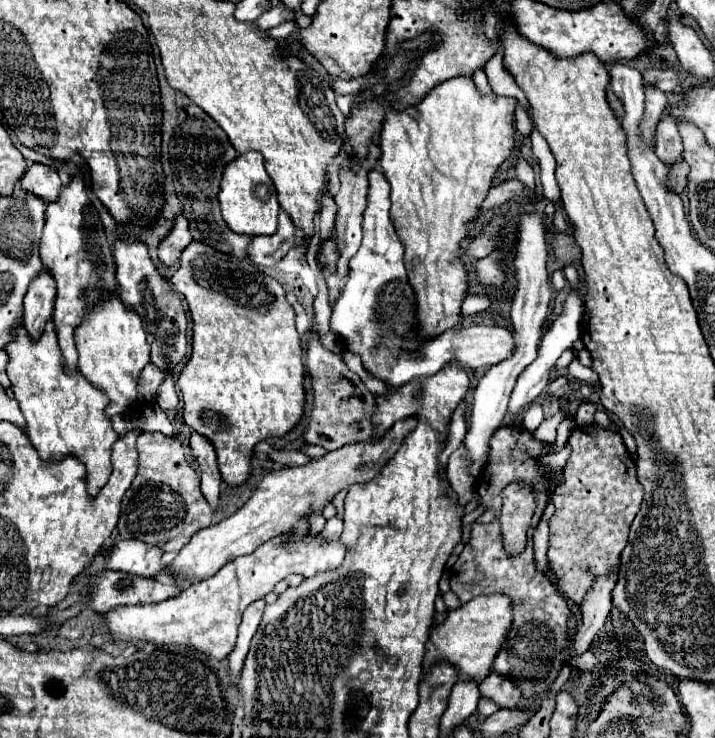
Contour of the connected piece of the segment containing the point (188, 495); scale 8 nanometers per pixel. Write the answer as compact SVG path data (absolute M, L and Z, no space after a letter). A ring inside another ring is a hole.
M161 432L139 434L137 452L137 476L123 496L117 524L119 536L155 544L163 552L179 552L197 530L211 526L213 510L201 494L199 472L185 456L183 444Z

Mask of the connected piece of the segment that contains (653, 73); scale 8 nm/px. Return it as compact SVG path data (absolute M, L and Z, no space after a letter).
M645 70L643 72L643 86L653 86L661 92L673 92L679 88L679 76L673 70Z

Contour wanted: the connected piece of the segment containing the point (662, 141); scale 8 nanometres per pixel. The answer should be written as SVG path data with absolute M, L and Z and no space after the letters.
M661 116L657 124L657 148L655 154L665 166L673 166L683 158L683 142L679 136L679 130L669 116Z

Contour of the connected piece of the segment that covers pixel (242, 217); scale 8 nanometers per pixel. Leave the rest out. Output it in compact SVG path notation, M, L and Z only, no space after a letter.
M245 152L239 154L235 160L231 160L223 168L223 178L219 186L219 204L221 214L227 226L237 234L275 234L277 230L277 214L279 214L279 202L275 186L265 172L263 156L259 152Z

